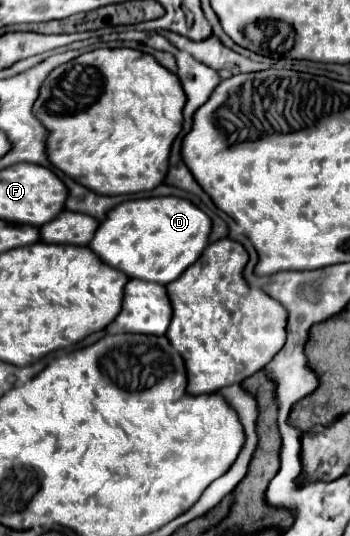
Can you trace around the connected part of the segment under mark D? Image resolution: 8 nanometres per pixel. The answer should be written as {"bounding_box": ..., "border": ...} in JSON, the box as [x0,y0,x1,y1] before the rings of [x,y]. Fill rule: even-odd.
{"bounding_box":[88,199,212,285],"border":[[[132,199],[116,205],[106,215],[88,247],[104,263],[130,275],[130,279],[144,279],[168,285],[170,281],[178,279],[184,273],[184,269],[200,257],[200,253],[208,245],[210,229],[212,221],[208,219],[208,215],[186,199]]]}

